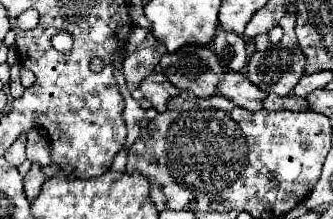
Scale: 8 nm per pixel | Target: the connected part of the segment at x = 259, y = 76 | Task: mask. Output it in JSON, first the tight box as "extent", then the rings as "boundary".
{"extent":[247,16,305,96],"boundary":[[[283,16],[279,20],[279,26],[285,30],[285,36],[279,44],[271,44],[265,52],[255,52],[247,64],[247,72],[249,72],[249,80],[259,86],[263,92],[273,92],[277,96],[289,96],[295,88],[295,84],[299,82],[299,78],[303,76],[303,64],[305,64],[305,56],[297,44],[295,38],[295,16]]]}

